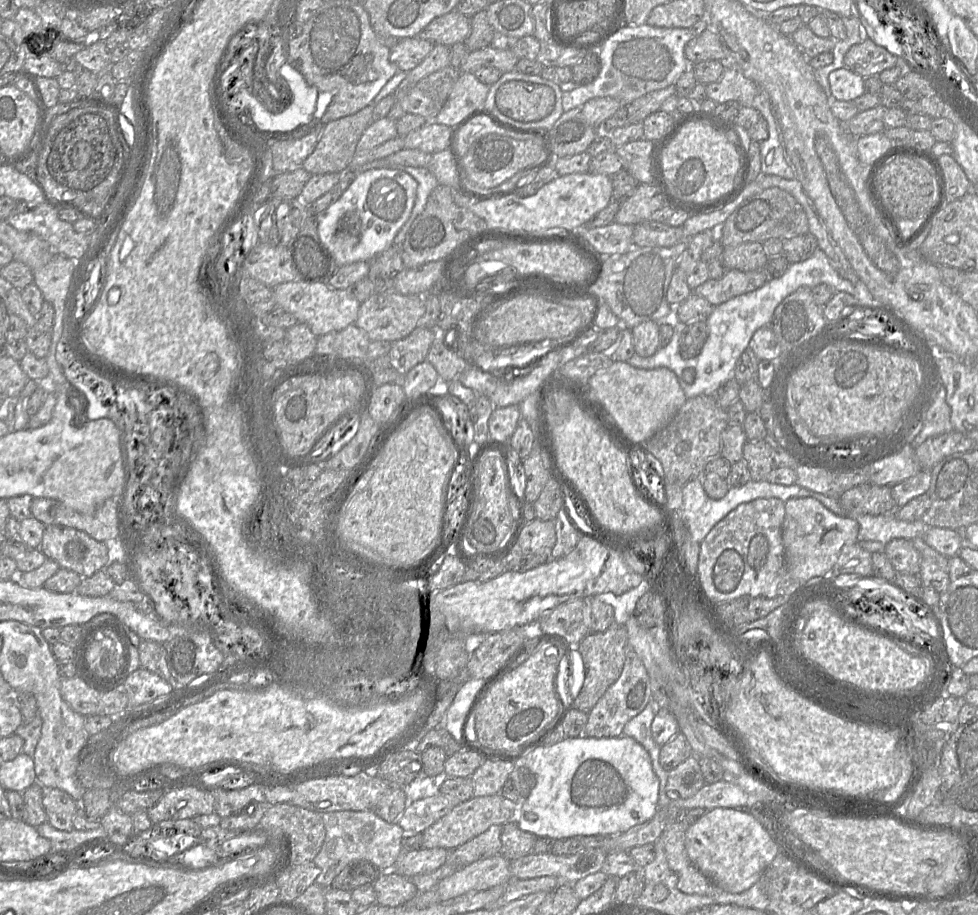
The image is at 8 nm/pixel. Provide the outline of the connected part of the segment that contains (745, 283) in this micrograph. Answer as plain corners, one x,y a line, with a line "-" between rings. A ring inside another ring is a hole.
729,269
720,279
708,279
693,290
713,306
722,304
736,296
752,292
768,281
764,270
740,271

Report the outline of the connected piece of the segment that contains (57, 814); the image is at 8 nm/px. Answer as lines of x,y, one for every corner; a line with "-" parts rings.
45,789
43,806
47,822
61,831
73,830
73,819
78,811
76,802
67,792
61,789

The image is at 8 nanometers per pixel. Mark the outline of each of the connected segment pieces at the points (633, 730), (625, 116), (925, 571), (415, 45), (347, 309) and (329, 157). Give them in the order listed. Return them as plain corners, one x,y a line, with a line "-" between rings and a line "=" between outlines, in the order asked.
657,690
655,698
652,698
638,715
630,719
622,731
622,735
634,738
646,749
650,756
651,764
653,759
652,749
658,747
661,750
662,747
653,740
651,724
655,715
663,706
667,706
664,692
663,690
=
675,85
649,92
622,106
602,124
602,131
610,132
618,127
642,123
648,116
660,110
662,103
676,95
=
922,537
911,540
920,555
919,576
928,587
938,593
949,585
949,558
930,547
=
419,36
403,38
390,49
390,61
400,70
409,72
429,55
433,47
433,42
=
295,280
273,288
276,306
294,315
298,323
309,326
317,337
337,333
354,324
358,318
361,303
346,289
336,289
327,282
=
370,104
355,114
328,122
302,167
311,175
345,172
351,166
361,135
373,121
374,104

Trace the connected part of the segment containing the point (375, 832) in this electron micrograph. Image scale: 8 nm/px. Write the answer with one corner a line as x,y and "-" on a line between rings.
372,810
334,811
323,813
325,839
313,862
321,872
315,883
324,888
331,888
333,879
353,860
368,860
380,869
394,868
401,853
403,828
398,823
389,823

